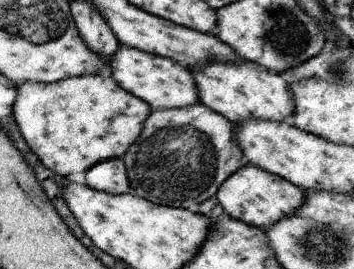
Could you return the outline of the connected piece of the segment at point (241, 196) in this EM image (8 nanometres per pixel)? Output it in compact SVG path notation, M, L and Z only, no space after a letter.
M245 163L220 185L216 197L225 215L265 230L284 217L292 217L302 207L306 192L283 177Z

